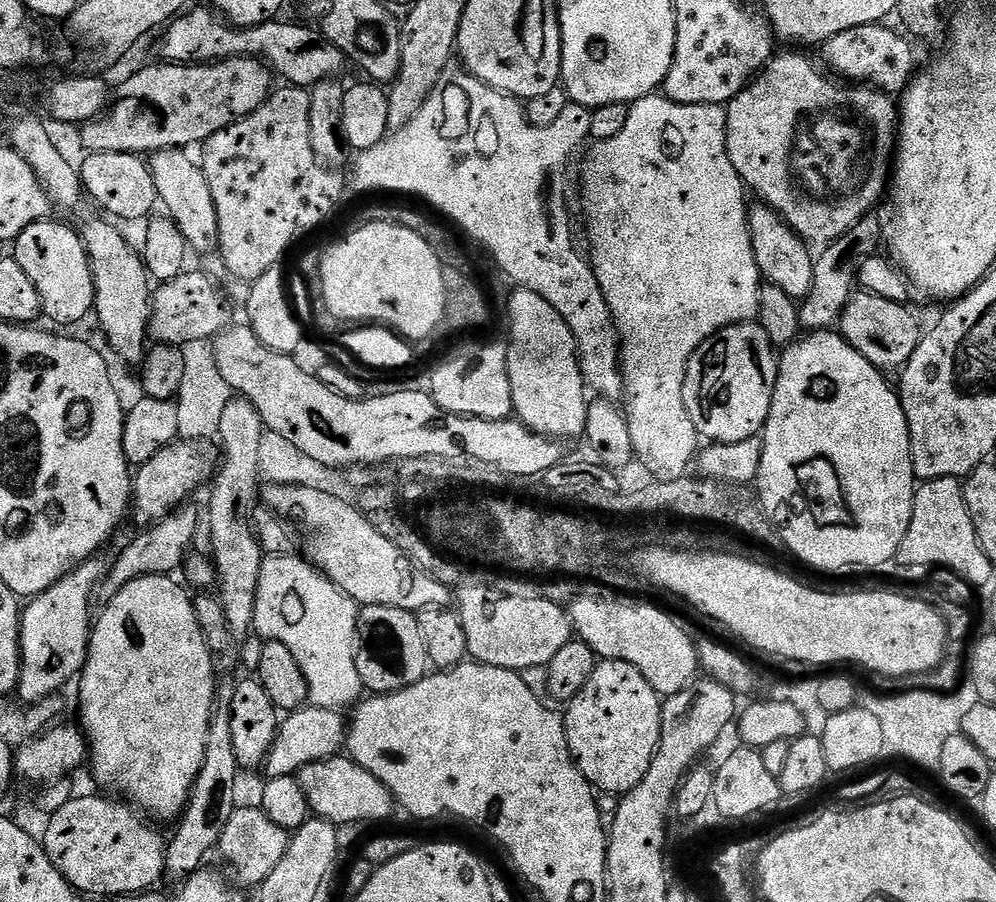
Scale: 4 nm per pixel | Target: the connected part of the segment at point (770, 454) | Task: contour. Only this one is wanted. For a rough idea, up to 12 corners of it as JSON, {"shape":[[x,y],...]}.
{"shape":[[779,353],[754,488],[802,563],[891,565],[918,487],[887,375]]}

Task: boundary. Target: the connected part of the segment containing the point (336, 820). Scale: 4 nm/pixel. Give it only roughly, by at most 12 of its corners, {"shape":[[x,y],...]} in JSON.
{"shape":[[347,755],[310,762],[298,779],[311,815],[368,824],[392,792]]}

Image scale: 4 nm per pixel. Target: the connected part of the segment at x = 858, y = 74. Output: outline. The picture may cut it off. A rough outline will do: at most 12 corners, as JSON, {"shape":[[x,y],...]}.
{"shape":[[884,22],[850,26],[822,45],[837,77],[903,93],[913,41]]}

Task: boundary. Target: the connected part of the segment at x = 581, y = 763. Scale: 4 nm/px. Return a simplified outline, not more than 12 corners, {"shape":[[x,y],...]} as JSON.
{"shape":[[600,660],[567,701],[572,759],[597,793],[634,790],[662,697]]}

